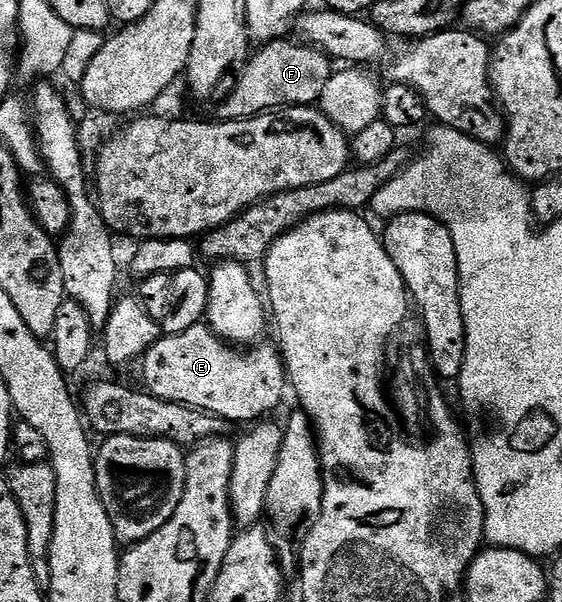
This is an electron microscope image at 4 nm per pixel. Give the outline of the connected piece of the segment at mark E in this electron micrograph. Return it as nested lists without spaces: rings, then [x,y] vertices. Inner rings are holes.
[[[207,324],[186,328],[186,332],[181,334],[164,334],[144,353],[139,363],[143,389],[162,400],[170,400],[195,410],[205,410],[208,414],[224,418],[229,424],[255,424],[271,415],[268,413],[284,398],[284,386],[286,390],[286,369],[280,350],[275,345],[262,345],[253,345],[247,351],[249,354],[243,354],[243,349],[224,341]]]

